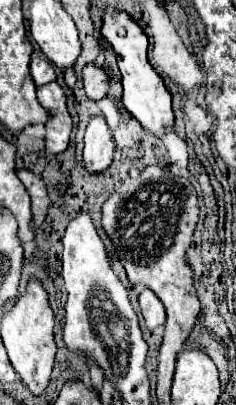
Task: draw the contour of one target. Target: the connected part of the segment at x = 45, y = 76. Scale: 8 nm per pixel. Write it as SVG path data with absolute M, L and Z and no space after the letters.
M40 56L32 58L32 62L30 62L30 72L32 72L32 80L34 80L36 86L44 86L44 84L56 80L54 66L52 66L48 60L40 58Z

